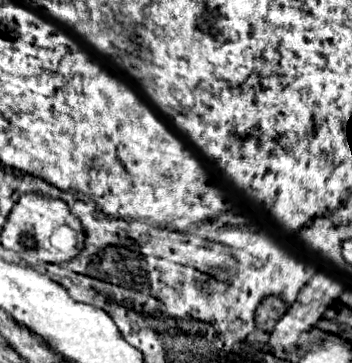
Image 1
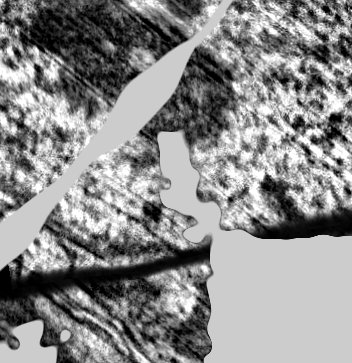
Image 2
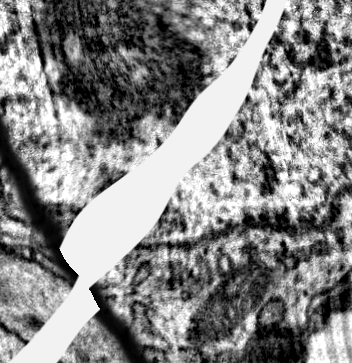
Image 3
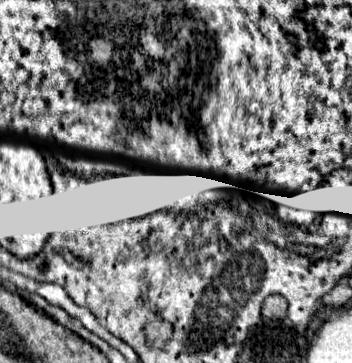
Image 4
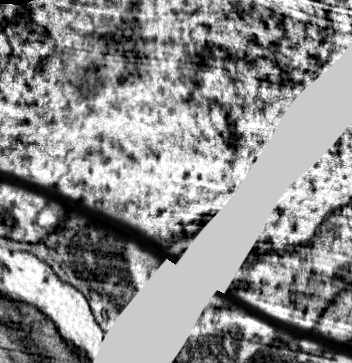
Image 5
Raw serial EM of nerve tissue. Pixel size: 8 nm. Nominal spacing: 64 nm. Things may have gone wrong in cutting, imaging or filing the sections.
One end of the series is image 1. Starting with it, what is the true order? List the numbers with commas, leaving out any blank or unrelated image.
1, 5, 2, 4, 3

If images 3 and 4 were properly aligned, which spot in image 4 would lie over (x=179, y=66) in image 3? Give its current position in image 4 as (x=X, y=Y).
(x=204, y=59)

